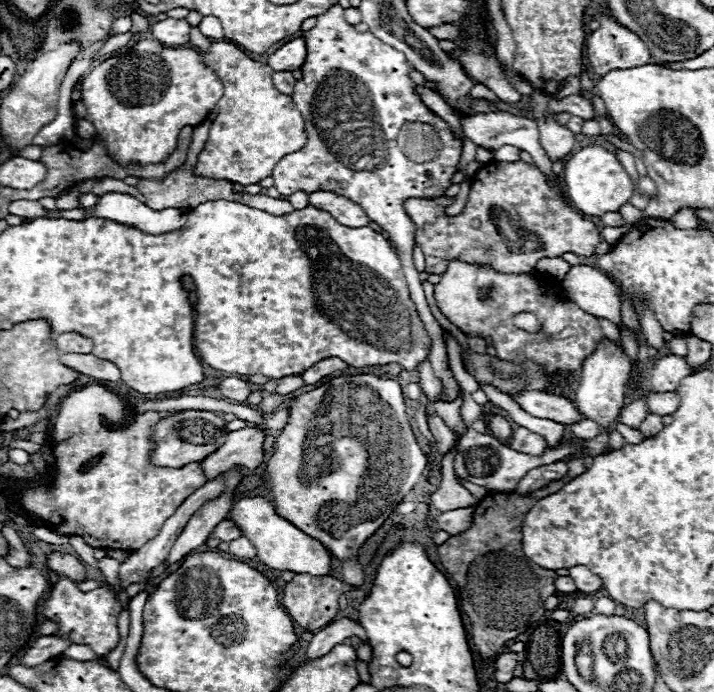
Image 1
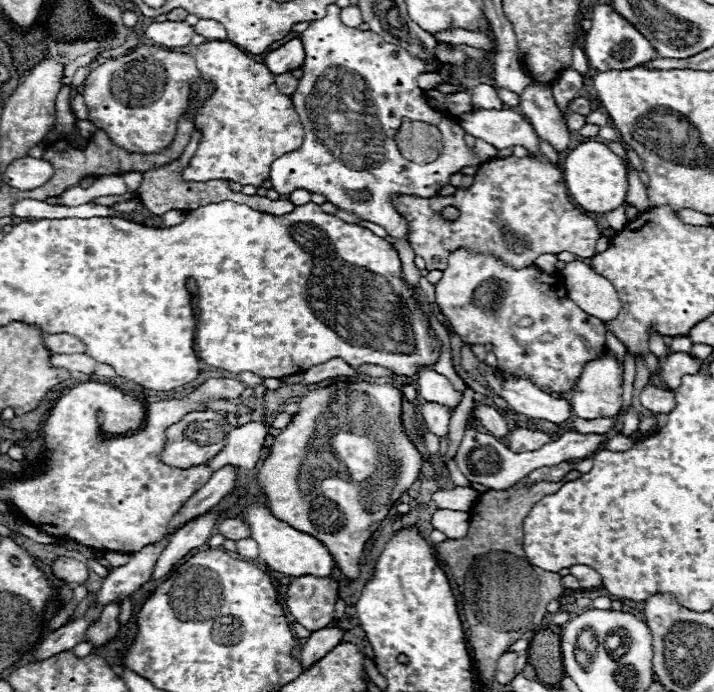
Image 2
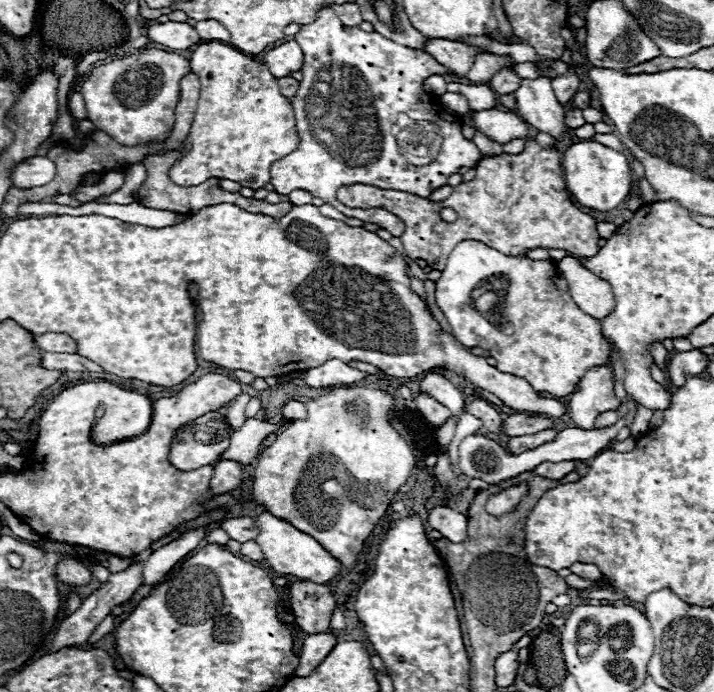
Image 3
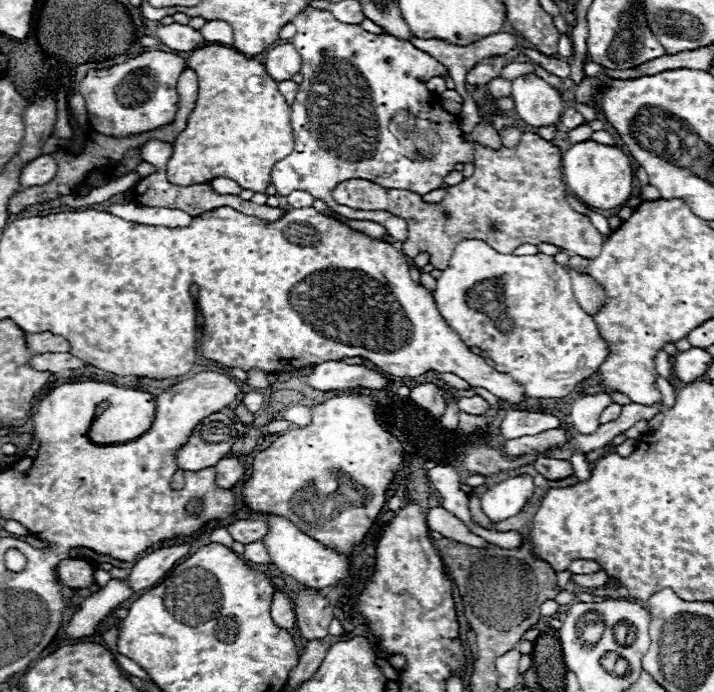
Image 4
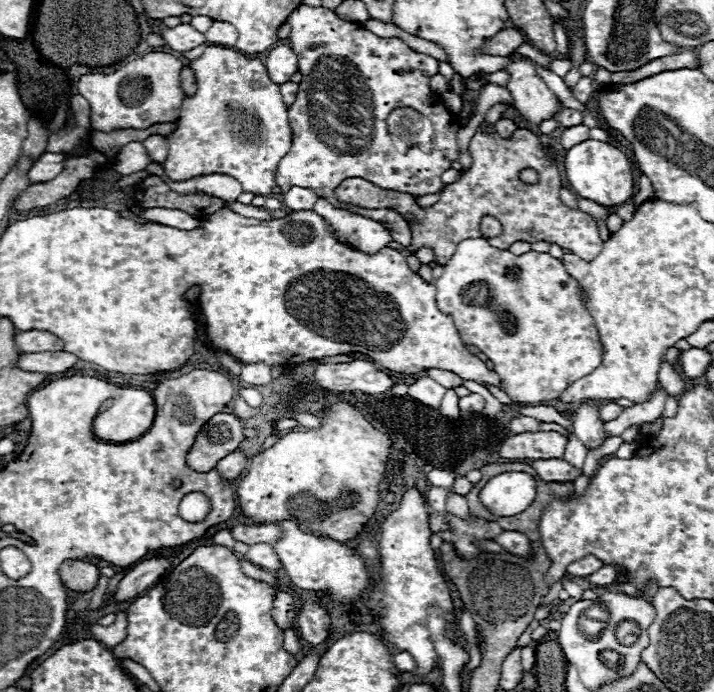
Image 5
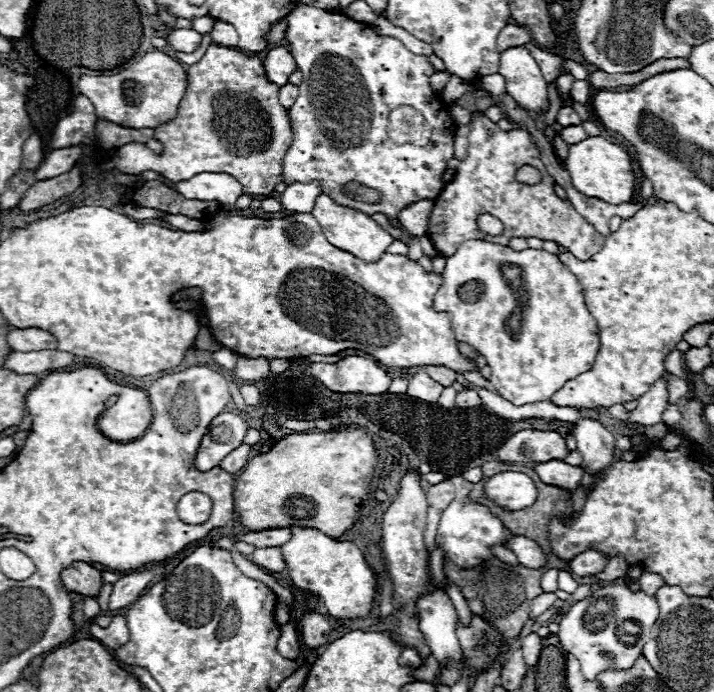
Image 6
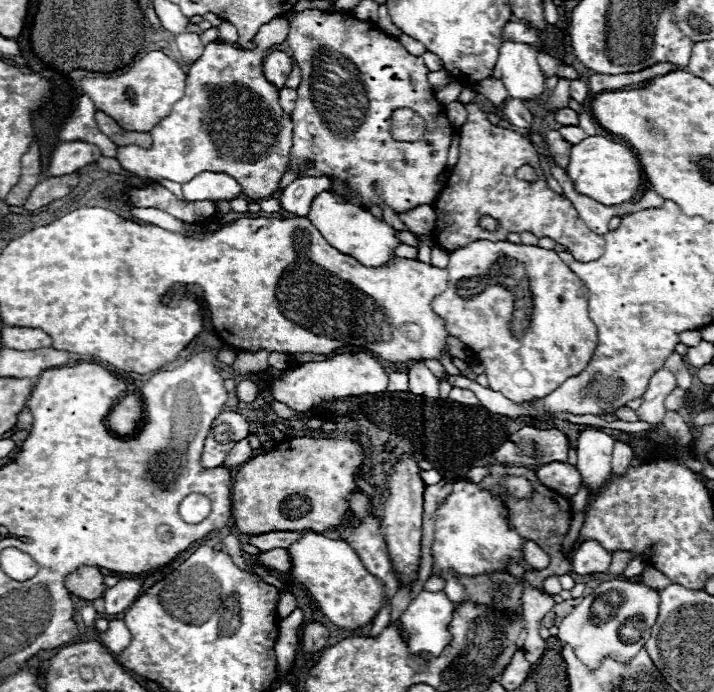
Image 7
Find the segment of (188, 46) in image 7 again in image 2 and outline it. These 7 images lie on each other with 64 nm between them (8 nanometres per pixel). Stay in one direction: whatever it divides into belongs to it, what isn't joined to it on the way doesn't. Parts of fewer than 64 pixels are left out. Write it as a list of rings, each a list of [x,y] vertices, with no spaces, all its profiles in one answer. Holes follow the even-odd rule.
[[[154,22],[146,28],[146,38],[150,38],[158,46],[166,48],[182,48],[192,42],[194,28],[186,22]]]

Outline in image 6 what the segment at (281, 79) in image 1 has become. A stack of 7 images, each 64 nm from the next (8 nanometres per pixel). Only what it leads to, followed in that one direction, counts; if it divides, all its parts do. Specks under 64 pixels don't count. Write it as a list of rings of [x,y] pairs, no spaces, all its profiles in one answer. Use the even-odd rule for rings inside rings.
[[[286,84],[280,88],[280,104],[284,108],[288,108],[288,102],[294,102],[298,96],[298,86],[292,86],[292,84]]]

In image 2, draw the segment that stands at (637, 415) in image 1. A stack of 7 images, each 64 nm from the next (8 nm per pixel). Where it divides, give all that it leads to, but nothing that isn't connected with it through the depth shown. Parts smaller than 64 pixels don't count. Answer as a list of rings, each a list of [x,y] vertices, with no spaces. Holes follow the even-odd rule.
[[[630,408],[628,412],[626,412],[626,416],[624,416],[624,424],[622,424],[622,436],[630,436],[632,432],[636,432],[638,430],[638,424],[640,424],[640,420],[638,420],[638,412],[634,410],[634,408]]]

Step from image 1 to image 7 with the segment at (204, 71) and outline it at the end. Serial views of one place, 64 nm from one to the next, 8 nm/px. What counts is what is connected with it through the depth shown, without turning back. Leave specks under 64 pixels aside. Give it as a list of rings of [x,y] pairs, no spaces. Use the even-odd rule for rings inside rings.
[[[152,50],[142,60],[130,66],[130,72],[116,78],[84,78],[82,90],[96,106],[110,118],[116,120],[126,132],[150,132],[162,118],[166,118],[176,100],[184,96],[186,72],[178,62],[166,56],[162,50]]]

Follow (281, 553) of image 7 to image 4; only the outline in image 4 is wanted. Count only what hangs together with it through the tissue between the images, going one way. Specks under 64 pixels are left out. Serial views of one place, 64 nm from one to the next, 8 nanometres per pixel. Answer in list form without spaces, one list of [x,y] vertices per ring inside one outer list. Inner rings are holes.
[[[252,542],[252,544],[246,544],[246,550],[244,550],[244,558],[252,564],[270,564],[272,558],[268,554],[268,550],[264,548],[262,542]]]

